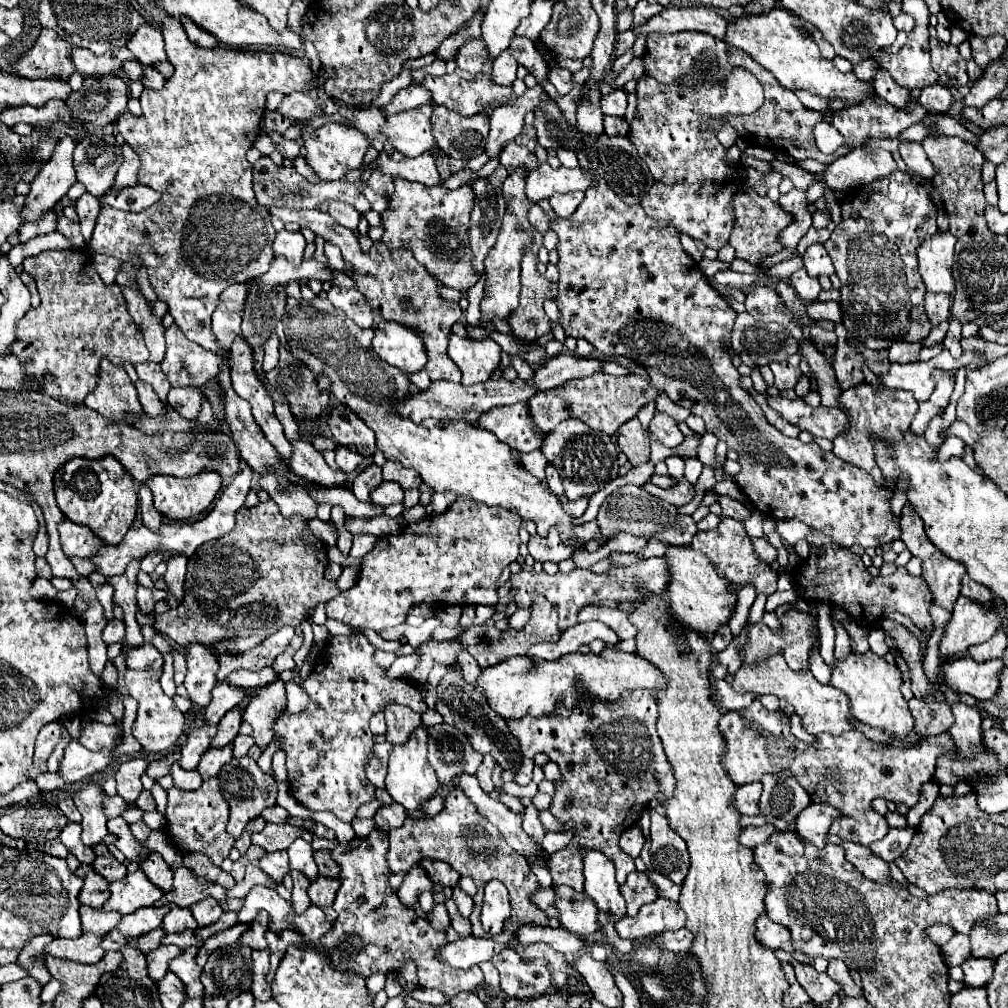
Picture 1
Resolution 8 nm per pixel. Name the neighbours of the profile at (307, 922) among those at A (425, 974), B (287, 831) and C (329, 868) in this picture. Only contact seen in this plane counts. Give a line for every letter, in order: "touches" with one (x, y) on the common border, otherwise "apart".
A: touches (324, 934)
B: apart
C: apart

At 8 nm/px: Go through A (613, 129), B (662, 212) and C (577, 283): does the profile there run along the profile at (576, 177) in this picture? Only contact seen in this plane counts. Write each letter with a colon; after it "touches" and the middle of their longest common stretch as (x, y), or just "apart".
A: apart
B: apart
C: touches (592, 186)

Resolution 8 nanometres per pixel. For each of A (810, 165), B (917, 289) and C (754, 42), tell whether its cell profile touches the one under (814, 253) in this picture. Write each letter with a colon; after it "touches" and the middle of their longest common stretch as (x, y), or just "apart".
A: apart
B: touches (830, 257)
C: apart

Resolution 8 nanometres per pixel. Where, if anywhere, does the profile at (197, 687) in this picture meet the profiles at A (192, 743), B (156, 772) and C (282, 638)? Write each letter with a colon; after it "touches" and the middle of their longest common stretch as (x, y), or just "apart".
A: apart
B: apart
C: touches (217, 669)

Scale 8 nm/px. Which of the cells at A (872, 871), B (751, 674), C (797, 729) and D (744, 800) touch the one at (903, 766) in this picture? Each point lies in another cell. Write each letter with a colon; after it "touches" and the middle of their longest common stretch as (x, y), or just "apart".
A: touches (855, 842)
B: touches (834, 734)
C: touches (797, 738)
D: touches (749, 783)

